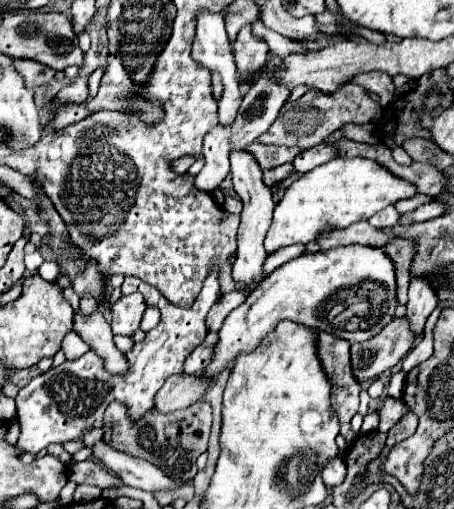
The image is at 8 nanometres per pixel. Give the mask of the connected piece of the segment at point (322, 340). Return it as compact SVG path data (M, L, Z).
M319 332L317 350L319 350L321 366L331 382L331 406L339 416L341 436L345 438L347 448L351 448L351 442L355 442L357 436L353 434L349 422L357 414L361 386L359 382L355 382L351 372L349 342L327 332Z

